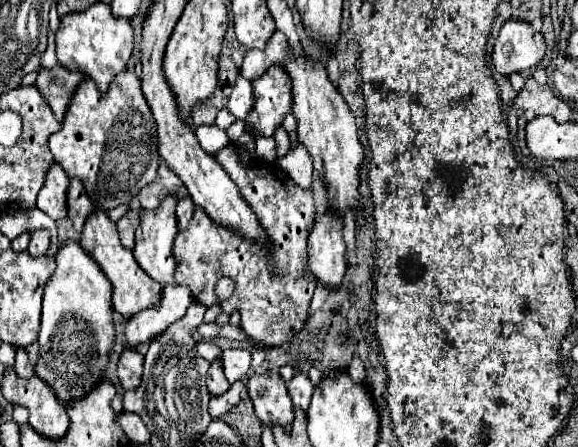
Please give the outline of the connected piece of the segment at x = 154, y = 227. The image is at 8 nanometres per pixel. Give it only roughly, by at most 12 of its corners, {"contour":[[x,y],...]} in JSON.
{"contour":[[176,194],[140,210],[134,258],[162,284],[176,284]]}

